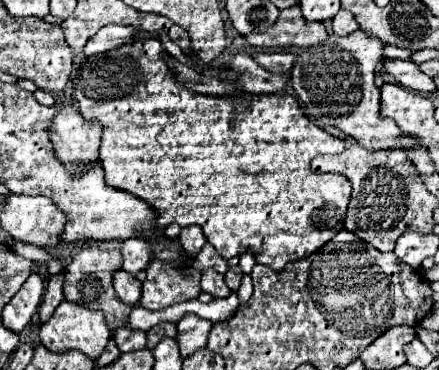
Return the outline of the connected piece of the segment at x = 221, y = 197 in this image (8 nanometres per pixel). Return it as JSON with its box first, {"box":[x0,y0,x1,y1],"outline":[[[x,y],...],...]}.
{"box":[74,38,350,272],"outline":[[[148,38],[148,40],[138,40],[132,46],[120,46],[108,54],[98,54],[98,56],[90,56],[86,58],[74,72],[74,100],[80,106],[80,114],[84,116],[84,120],[98,120],[104,126],[104,134],[102,134],[102,146],[100,146],[100,164],[106,172],[106,184],[116,188],[116,190],[124,190],[124,192],[132,192],[132,196],[148,202],[156,212],[156,226],[158,228],[166,228],[168,224],[176,222],[180,226],[192,226],[198,224],[208,242],[220,252],[222,258],[230,260],[232,256],[240,256],[244,252],[252,252],[258,264],[266,264],[272,270],[280,272],[288,262],[294,260],[302,260],[308,254],[314,254],[316,250],[320,250],[326,242],[330,242],[344,226],[344,214],[348,208],[348,200],[350,200],[350,182],[344,176],[338,174],[314,174],[310,170],[310,162],[316,154],[336,154],[342,152],[346,148],[344,140],[330,136],[328,132],[324,132],[322,128],[318,128],[316,124],[312,124],[300,110],[298,100],[290,94],[268,94],[268,96],[234,96],[234,98],[214,98],[214,96],[202,96],[202,94],[192,94],[190,90],[186,90],[184,86],[180,86],[172,72],[168,70],[166,62],[164,62],[164,54],[162,54],[162,44],[156,38]]]}

